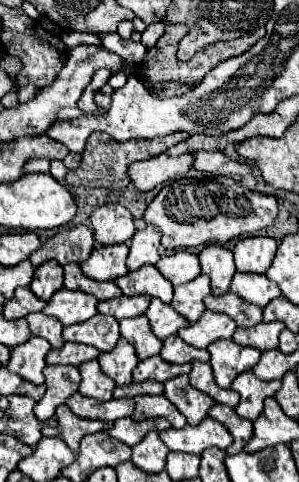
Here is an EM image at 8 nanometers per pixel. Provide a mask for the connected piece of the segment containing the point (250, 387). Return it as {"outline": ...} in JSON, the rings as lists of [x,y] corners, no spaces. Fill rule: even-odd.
{"outline":[[[243,372],[235,378],[231,388],[235,392],[239,392],[239,396],[241,396],[235,412],[253,422],[253,420],[257,420],[257,416],[263,410],[263,400],[269,396],[275,396],[275,392],[281,388],[281,380],[265,382],[265,380],[259,380],[257,376],[253,376],[253,372]]]}

